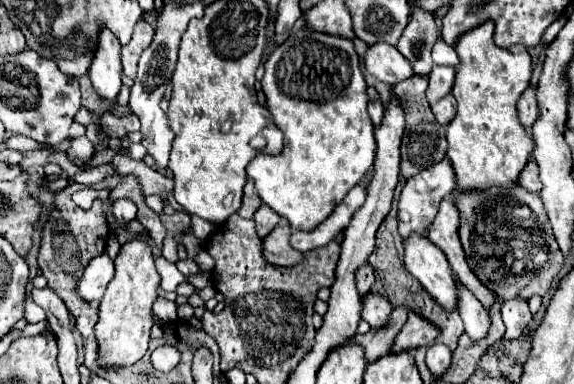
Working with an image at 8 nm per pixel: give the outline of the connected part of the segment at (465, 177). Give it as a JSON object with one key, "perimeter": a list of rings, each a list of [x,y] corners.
{"perimeter":[[[489,19],[483,25],[473,27],[469,33],[463,33],[455,43],[459,65],[455,67],[455,83],[451,93],[457,99],[457,117],[447,127],[447,157],[457,175],[457,189],[487,189],[491,185],[515,185],[521,169],[531,159],[531,133],[523,129],[517,119],[517,101],[531,81],[531,55],[497,47],[493,41],[493,31],[495,23]]]}

